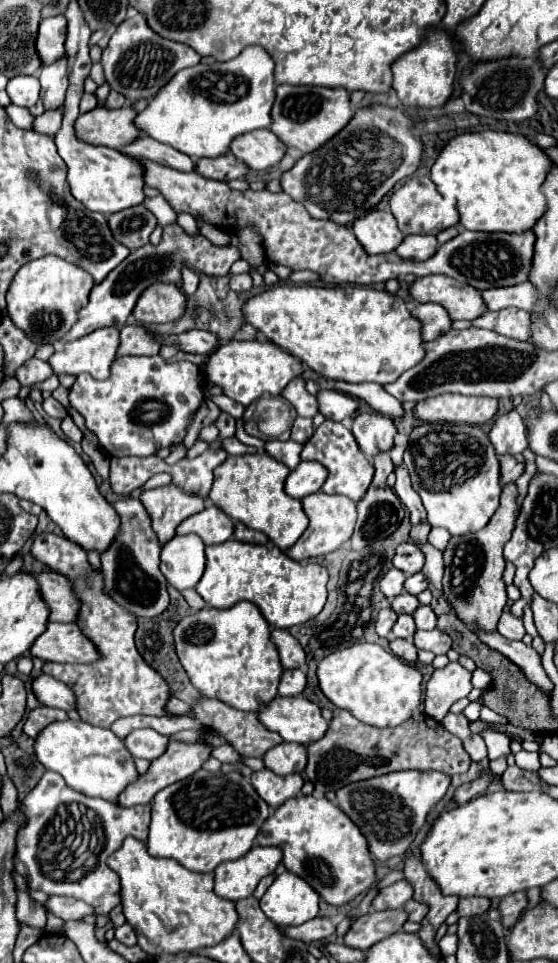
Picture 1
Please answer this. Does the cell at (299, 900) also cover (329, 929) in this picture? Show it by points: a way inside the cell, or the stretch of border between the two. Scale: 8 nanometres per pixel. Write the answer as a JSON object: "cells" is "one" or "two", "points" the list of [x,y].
{"cells":"two","points":[[280,927],[302,926],[303,923],[310,922],[311,919],[314,919],[315,917],[319,916]]}

